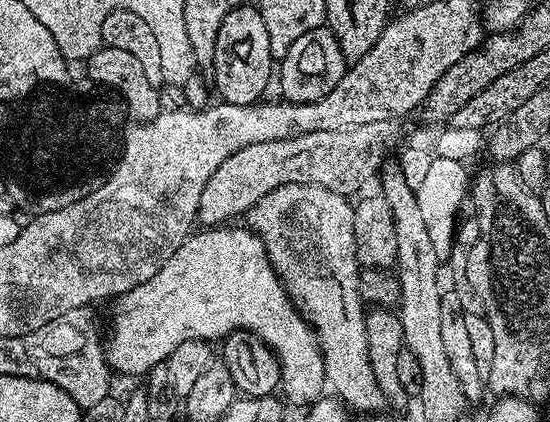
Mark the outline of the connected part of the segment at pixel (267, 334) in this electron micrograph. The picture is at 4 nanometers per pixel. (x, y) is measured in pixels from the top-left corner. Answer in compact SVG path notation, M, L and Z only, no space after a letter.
M214 225L209 229L198 229L202 231L195 230L187 235L176 253L172 253L172 257L164 261L156 277L136 285L136 289L128 293L117 296L113 304L114 316L110 319L110 339L108 335L104 343L106 359L117 374L119 371L122 375L146 377L151 369L165 364L170 354L190 339L222 341L235 331L252 331L278 356L281 394L286 394L294 403L311 405L323 397L322 387L327 386L322 351L318 348L318 336L286 294L282 280L268 261L268 253L260 237L245 226L234 226L238 225Z

